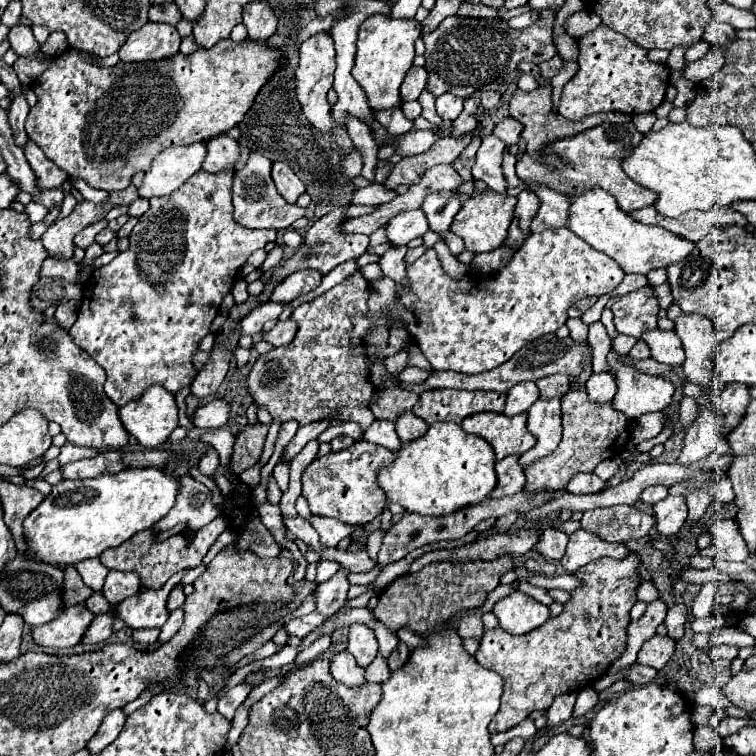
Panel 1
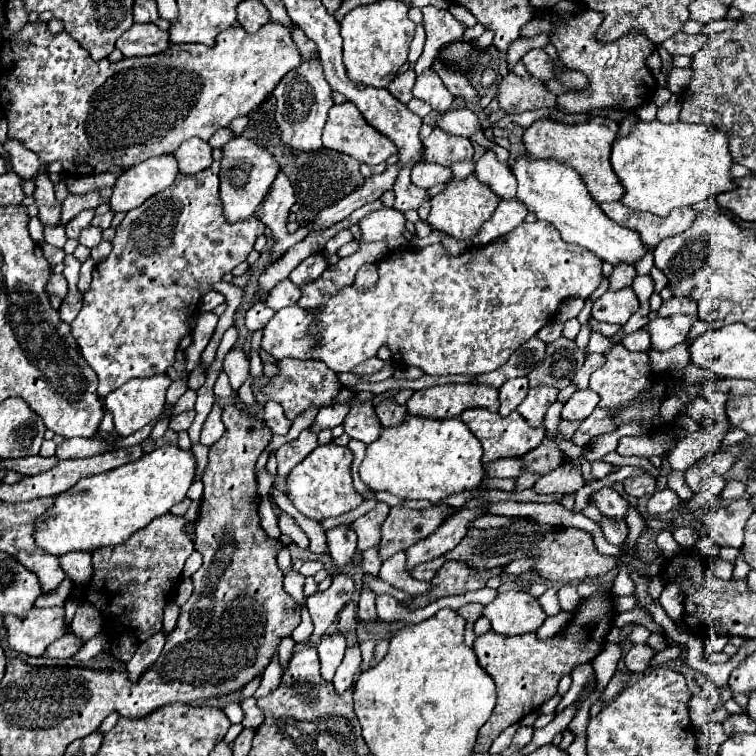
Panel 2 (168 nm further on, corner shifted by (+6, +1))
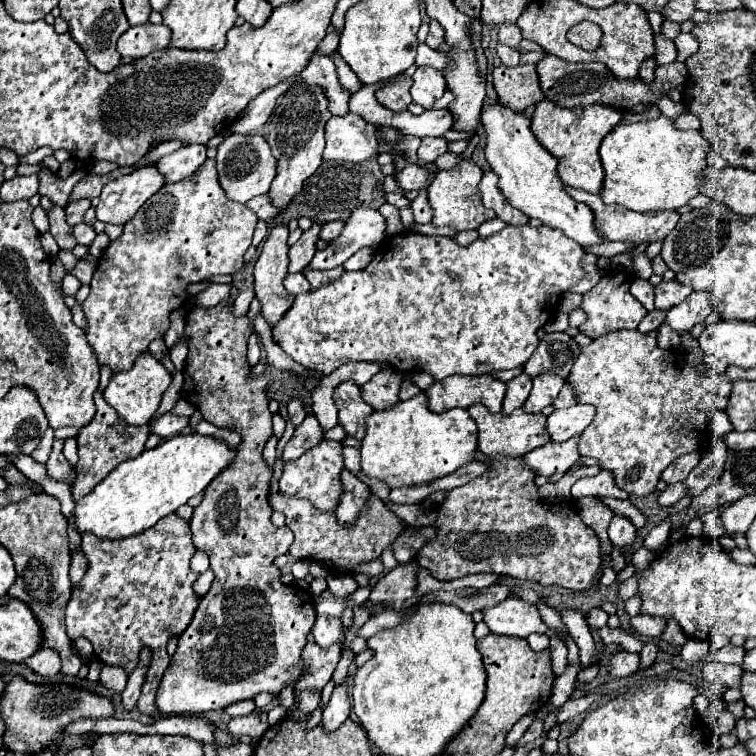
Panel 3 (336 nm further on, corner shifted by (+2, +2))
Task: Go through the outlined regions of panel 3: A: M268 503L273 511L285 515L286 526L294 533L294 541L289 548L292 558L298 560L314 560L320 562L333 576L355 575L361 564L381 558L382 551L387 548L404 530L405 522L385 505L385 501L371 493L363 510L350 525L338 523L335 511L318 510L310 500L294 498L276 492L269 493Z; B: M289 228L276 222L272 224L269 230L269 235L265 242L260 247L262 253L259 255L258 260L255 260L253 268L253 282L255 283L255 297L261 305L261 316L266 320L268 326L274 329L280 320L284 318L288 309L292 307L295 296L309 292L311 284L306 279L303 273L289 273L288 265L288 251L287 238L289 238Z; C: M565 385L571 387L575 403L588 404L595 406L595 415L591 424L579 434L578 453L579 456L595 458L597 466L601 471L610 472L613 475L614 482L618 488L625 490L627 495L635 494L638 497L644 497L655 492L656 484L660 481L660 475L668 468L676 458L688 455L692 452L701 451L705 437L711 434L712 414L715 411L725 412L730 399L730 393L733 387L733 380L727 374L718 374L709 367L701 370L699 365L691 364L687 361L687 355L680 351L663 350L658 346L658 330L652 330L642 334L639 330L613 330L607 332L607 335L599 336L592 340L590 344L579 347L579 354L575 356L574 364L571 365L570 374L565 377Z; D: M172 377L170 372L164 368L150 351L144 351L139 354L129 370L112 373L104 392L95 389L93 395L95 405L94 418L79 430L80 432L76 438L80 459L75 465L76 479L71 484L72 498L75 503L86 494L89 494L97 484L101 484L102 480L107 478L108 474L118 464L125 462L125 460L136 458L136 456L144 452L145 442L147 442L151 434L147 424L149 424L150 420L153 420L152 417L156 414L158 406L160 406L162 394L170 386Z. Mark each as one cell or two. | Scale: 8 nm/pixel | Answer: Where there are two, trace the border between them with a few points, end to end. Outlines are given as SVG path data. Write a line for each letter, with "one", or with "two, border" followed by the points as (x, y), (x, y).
A: one
B: two, border (288, 272), (283, 280), (283, 285), (294, 297)
C: one
D: two, border (103, 392), (102, 395), (105, 401), (126, 422), (134, 425), (146, 425)

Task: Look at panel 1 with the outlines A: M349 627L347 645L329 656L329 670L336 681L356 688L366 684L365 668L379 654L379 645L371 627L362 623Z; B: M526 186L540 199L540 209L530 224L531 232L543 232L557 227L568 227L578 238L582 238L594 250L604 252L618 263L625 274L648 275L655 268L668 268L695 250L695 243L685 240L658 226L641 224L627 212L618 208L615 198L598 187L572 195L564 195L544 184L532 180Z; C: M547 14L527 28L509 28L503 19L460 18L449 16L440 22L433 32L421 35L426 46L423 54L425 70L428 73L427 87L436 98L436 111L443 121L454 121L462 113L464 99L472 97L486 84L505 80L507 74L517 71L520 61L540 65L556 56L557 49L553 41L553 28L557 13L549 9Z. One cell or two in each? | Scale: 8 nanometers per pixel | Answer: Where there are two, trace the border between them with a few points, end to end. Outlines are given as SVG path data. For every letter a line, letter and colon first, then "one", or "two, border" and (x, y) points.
A: two, border (343, 648), (354, 659), (364, 668)
B: two, border (567, 195), (567, 211), (567, 226)
C: two, border (436, 97), (442, 93), (450, 92), (464, 98)

